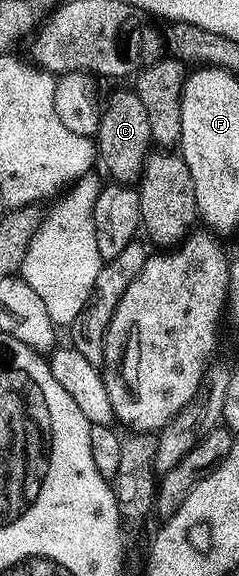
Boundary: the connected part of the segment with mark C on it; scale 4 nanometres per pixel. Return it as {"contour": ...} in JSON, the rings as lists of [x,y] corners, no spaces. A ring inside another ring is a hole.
{"contour":[[[134,89],[119,90],[111,99],[106,99],[99,116],[97,131],[97,162],[107,169],[112,183],[135,184],[143,174],[143,165],[146,162],[153,143],[149,132],[149,116],[145,116],[145,104],[141,104]]]}

